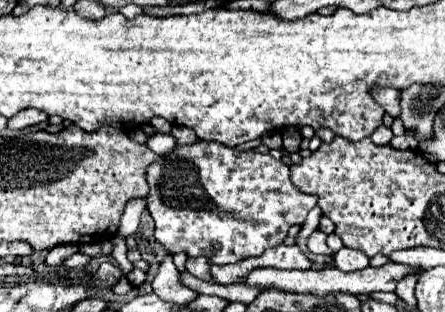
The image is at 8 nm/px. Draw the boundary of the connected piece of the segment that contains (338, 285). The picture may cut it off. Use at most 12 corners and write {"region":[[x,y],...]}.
{"region":[[388,262],[358,272],[250,272],[246,284],[286,292],[372,294],[422,268]]}

